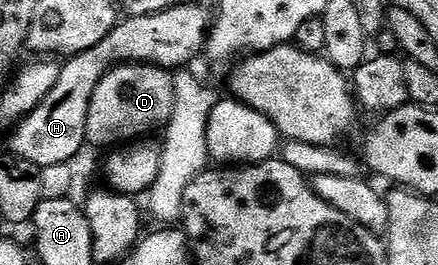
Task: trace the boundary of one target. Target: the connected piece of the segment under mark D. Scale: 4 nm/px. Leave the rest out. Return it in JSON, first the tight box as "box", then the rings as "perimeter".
{"box":[86,63,175,147],"perimeter":[[[126,63],[105,73],[92,92],[88,103],[86,142],[97,147],[115,147],[145,136],[167,126],[175,107],[174,74],[157,65]]]}

